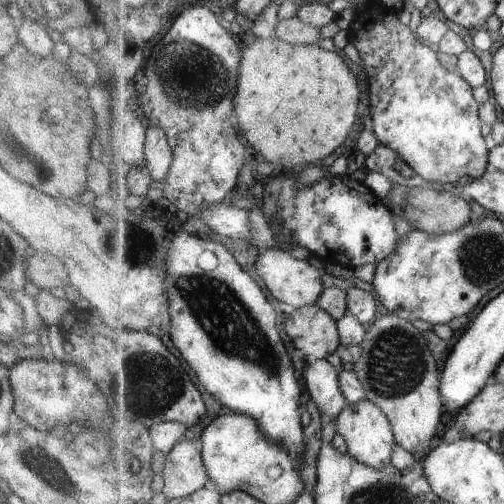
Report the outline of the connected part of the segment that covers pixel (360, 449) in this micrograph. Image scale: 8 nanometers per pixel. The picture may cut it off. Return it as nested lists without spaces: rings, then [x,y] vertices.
[[[372,400],[352,403],[344,409],[337,419],[337,433],[344,437],[348,445],[348,454],[355,460],[378,469],[391,464],[394,445],[398,444],[397,437],[385,410]]]

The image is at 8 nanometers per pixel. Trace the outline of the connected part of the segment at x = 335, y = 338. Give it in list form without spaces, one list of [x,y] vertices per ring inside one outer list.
[[[320,306],[298,309],[284,325],[298,352],[312,359],[327,359],[342,346],[338,321]]]

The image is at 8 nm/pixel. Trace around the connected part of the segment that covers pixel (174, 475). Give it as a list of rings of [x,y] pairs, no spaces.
[[[186,438],[168,454],[163,475],[162,501],[193,496],[212,483],[202,445]]]

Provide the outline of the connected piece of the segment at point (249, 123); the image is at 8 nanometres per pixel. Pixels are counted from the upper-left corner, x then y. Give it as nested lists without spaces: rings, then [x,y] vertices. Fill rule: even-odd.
[[[276,36],[256,39],[243,50],[239,90],[236,112],[242,120],[240,132],[262,152],[262,156],[290,170],[316,164],[334,154],[356,130],[352,126],[358,120],[360,80],[344,56],[328,52],[320,45],[295,45]]]

